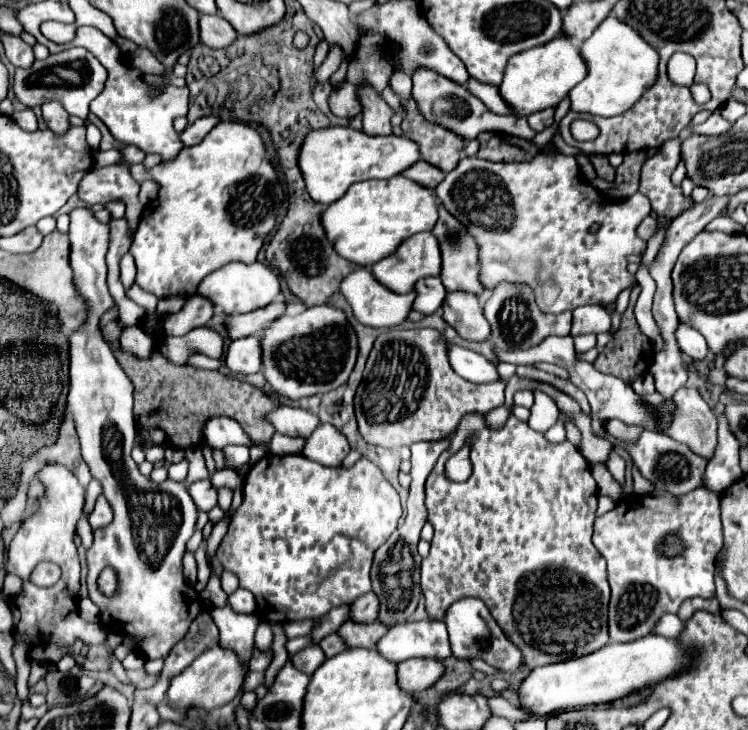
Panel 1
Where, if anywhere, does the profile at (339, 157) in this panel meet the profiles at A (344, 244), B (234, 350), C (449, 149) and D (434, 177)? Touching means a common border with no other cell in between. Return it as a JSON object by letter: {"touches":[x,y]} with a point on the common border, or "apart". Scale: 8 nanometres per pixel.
{"A":{"touches":[363,181]},"B":"apart","C":{"touches":[415,142]},"D":{"touches":[410,166]}}

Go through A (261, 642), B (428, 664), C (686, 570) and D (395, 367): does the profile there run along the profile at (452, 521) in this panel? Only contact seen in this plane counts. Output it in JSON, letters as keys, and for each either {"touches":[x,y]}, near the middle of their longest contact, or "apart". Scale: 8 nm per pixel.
{"A":"apart","B":"apart","C":{"touches":[607,577]},"D":{"touches":[463,417]}}

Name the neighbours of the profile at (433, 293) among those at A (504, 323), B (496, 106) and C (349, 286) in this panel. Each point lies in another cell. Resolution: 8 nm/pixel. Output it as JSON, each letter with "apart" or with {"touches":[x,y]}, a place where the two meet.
{"A":"apart","B":"apart","C":{"touches":[415,299]}}

